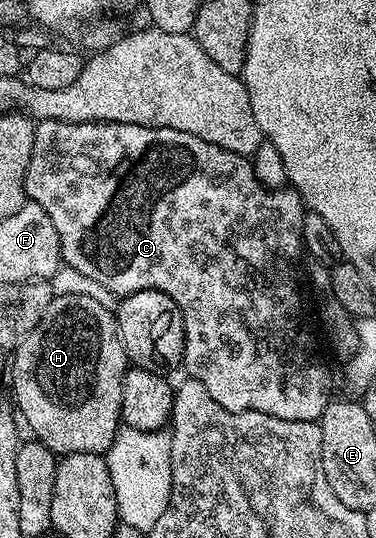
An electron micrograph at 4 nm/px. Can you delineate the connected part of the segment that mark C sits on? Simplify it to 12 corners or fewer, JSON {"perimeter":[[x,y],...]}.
{"perimeter":[[41,120],[60,258],[231,412],[319,421],[306,209],[182,130]]}

